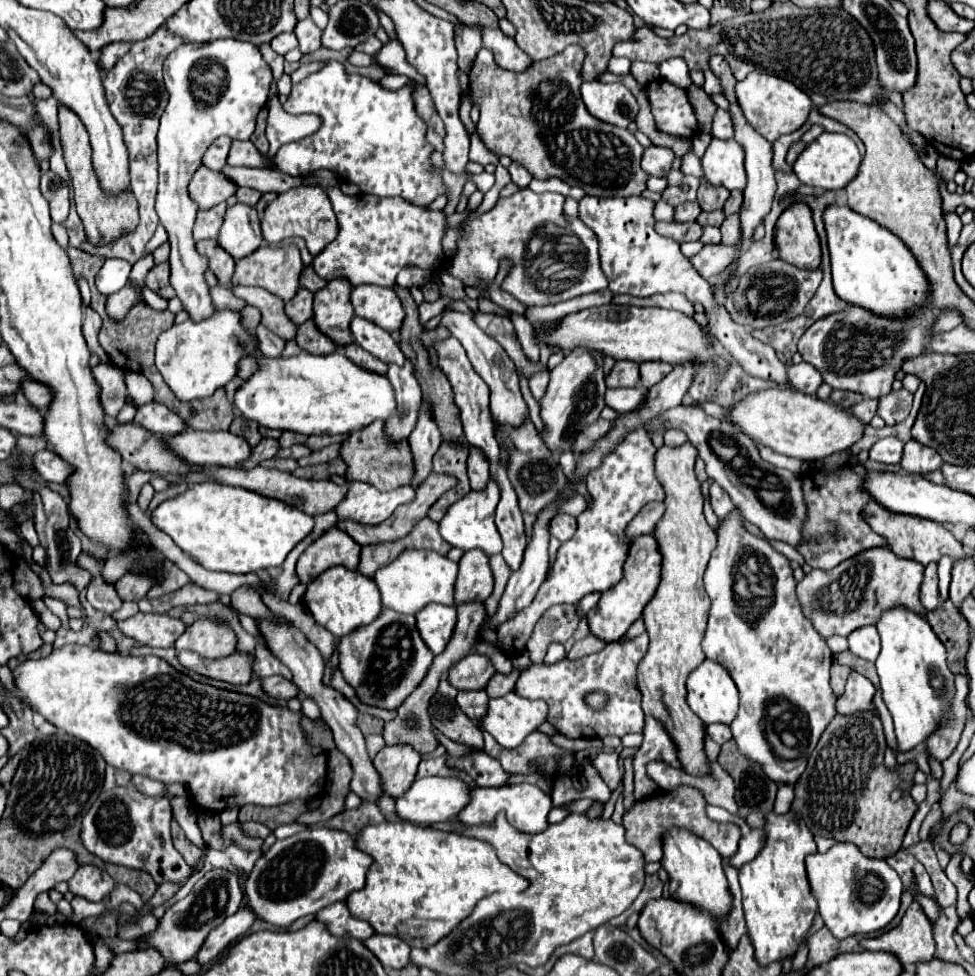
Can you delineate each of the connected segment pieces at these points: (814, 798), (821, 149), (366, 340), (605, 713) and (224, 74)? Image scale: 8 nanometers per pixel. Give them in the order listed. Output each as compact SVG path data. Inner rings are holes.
M855 713L849 717L837 715L829 723L809 757L805 773L801 773L795 783L795 799L791 805L813 835L855 843L861 853L873 859L887 859L899 851L907 825L917 811L917 803L909 793L897 803L893 803L889 795L895 787L911 787L917 767L915 763L899 765L897 773L885 769L885 747L881 719L869 713Z
M823 133L811 145L807 145L807 149L799 155L799 159L793 165L793 171L803 185L811 185L827 191L839 191L857 175L859 163L861 163L861 155L851 137L837 133Z
M355 317L351 321L351 331L353 331L355 343L365 351L369 351L371 355L375 355L377 359L381 359L383 363L395 363L395 365L405 363L405 355L401 353L399 345L393 341L393 337L385 329L361 317Z
M647 633L625 643L609 643L599 653L581 657L577 661L563 659L555 665L531 665L519 675L515 691L527 699L543 699L549 705L547 721L567 739L579 737L623 737L627 733L643 733L645 715L641 711L641 693L635 683L637 663L647 653ZM605 691L609 703L603 711L591 711L585 705L585 695Z
M217 39L211 43L183 43L177 47L163 65L165 73L165 85L169 91L169 105L161 117L159 127L159 191L157 191L157 215L161 225L165 227L169 235L171 255L169 255L169 267L171 267L171 287L175 289L179 301L183 303L183 309L189 313L191 321L203 321L205 317L211 317L215 313L215 307L209 297L209 285L205 281L207 271L207 257L197 253L195 241L193 241L193 223L197 205L189 199L187 185L193 177L193 173L201 167L201 157L221 135L227 135L232 140L249 140L251 133L255 131L255 117L261 111L261 107L267 103L269 85L273 81L271 67L261 57L259 49L253 43L237 41L237 39Z

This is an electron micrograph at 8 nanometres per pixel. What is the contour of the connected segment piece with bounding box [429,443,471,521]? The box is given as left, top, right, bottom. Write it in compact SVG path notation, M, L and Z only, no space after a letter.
M443 443L437 451L437 455L433 457L433 471L445 473L445 475L451 475L457 479L457 485L429 509L429 517L433 521L441 521L443 515L447 513L447 507L451 507L455 501L459 501L461 497L465 497L471 491L469 479L467 479L467 451L459 445Z

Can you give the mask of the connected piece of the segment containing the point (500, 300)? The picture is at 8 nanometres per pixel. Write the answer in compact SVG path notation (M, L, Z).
M502 260L500 271L495 277L493 285L489 285L489 287L487 287L487 295L489 295L489 299L491 299L495 305L499 305L499 307L503 307L503 309L509 309L511 313L517 313L517 315L525 315L527 307L525 307L525 305L521 305L521 303L517 303L517 299L515 299L515 297L511 297L509 293L501 291L501 283L507 276L510 267L511 262L509 260Z

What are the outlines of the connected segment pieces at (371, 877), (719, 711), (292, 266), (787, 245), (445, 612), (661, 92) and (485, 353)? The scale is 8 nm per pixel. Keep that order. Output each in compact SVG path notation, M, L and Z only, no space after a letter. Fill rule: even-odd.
M383 821L377 825L367 825L355 837L355 845L373 857L373 863L367 871L367 885L359 891L353 891L345 903L349 913L355 919L367 921L375 933L389 933L405 939L411 947L429 947L437 943L441 937L451 933L481 901L483 897L497 891L523 891L529 883L503 865L495 849L489 847L481 839L435 831L431 827L419 827L413 823L391 823Z
M709 659L687 679L687 703L705 723L731 723L737 715L739 693L731 675Z
M261 245L255 253L243 257L237 261L235 265L235 275L231 279L233 285L255 285L255 287L263 287L269 293L281 297L283 301L289 301L297 289L299 289L299 275L301 275L303 263L301 263L301 255L297 245L279 245L279 247L271 247L271 245Z
M803 201L789 205L775 225L775 245L779 257L801 269L817 269L821 245L811 217L811 207Z
M431 603L425 609L421 609L415 617L417 617L417 629L425 645L433 651L433 655L439 655L447 647L453 635L457 623L455 607Z
M657 79L649 83L645 91L659 131L679 137L691 137L697 131L697 119L685 89Z
M447 311L447 313L443 313L441 325L451 329L453 337L459 339L459 343L465 347L465 351L469 355L469 361L475 367L475 371L489 385L489 389L491 389L491 415L495 417L495 421L499 421L501 425L513 425L513 427L521 425L521 421L529 415L529 409L527 409L527 405L521 397L521 391L519 391L519 377L517 377L517 371L515 371L515 365L509 359L509 355L505 353L505 349L493 337L487 337L477 327L473 317L467 315L467 313Z

